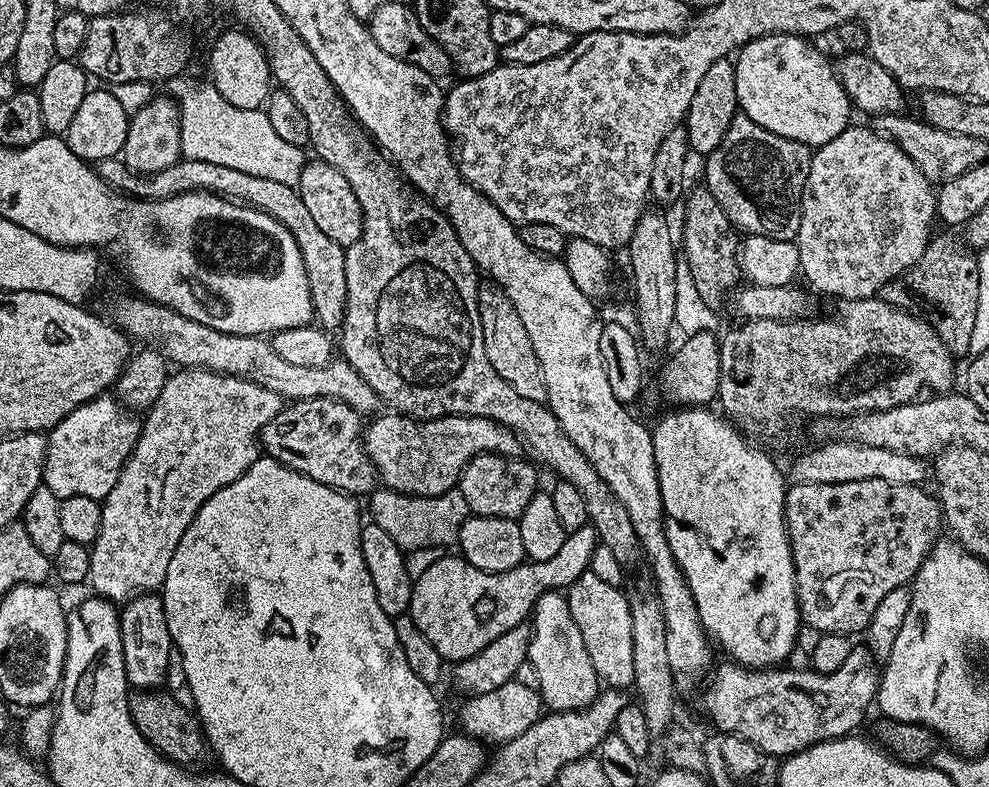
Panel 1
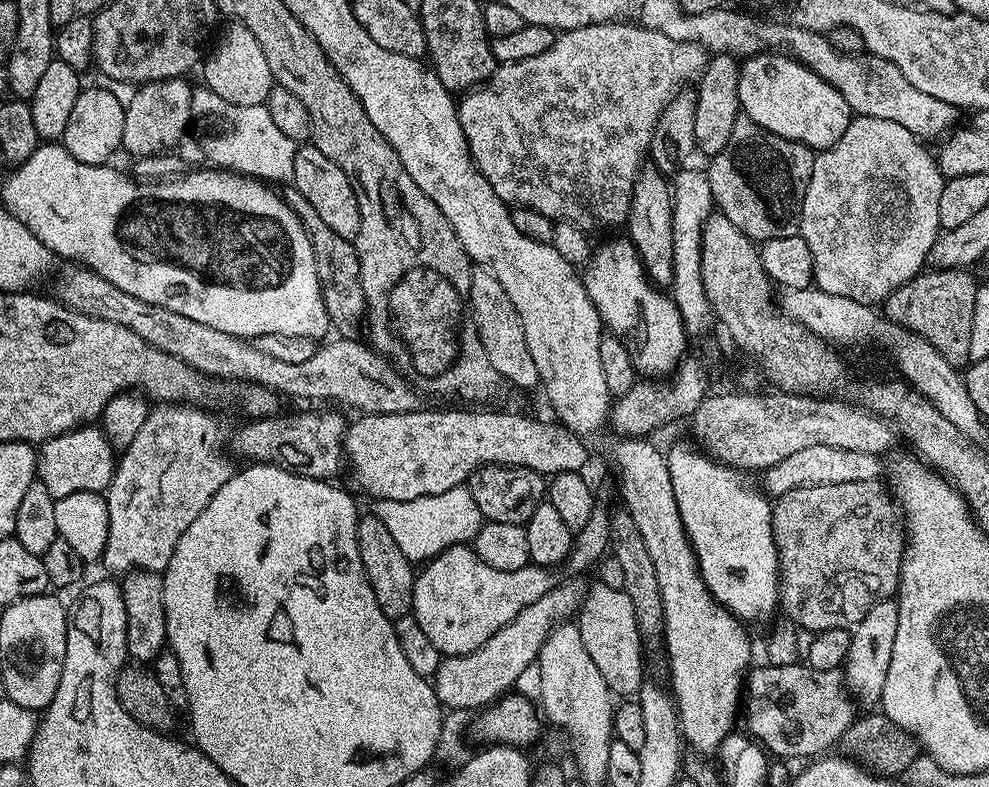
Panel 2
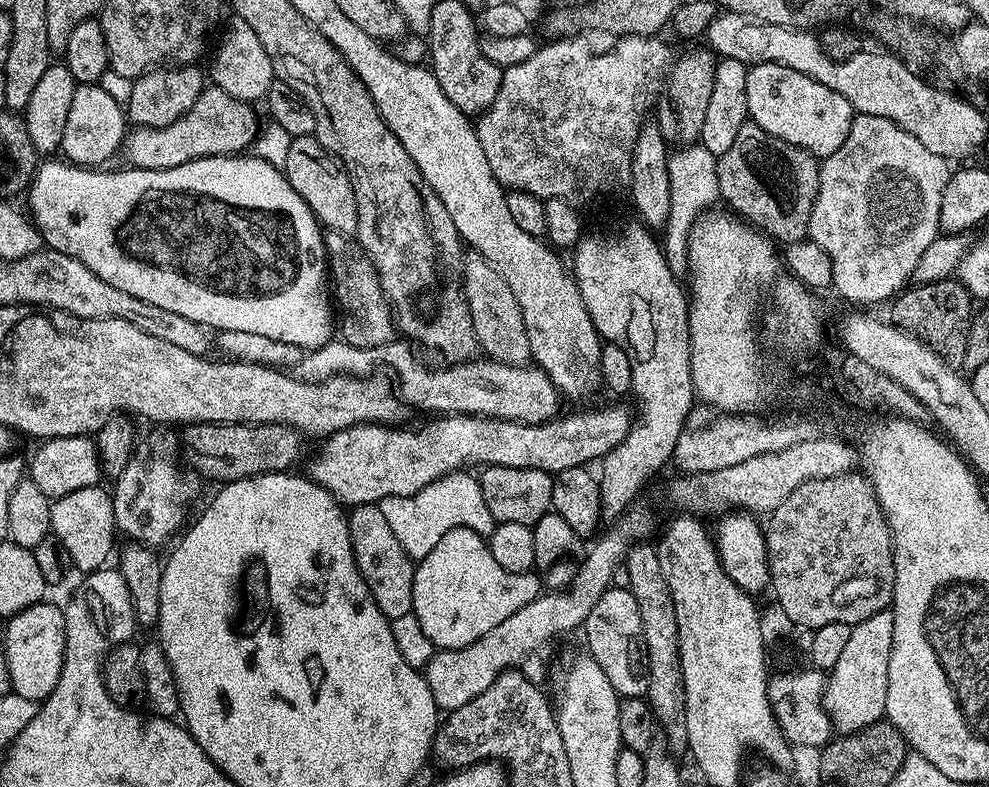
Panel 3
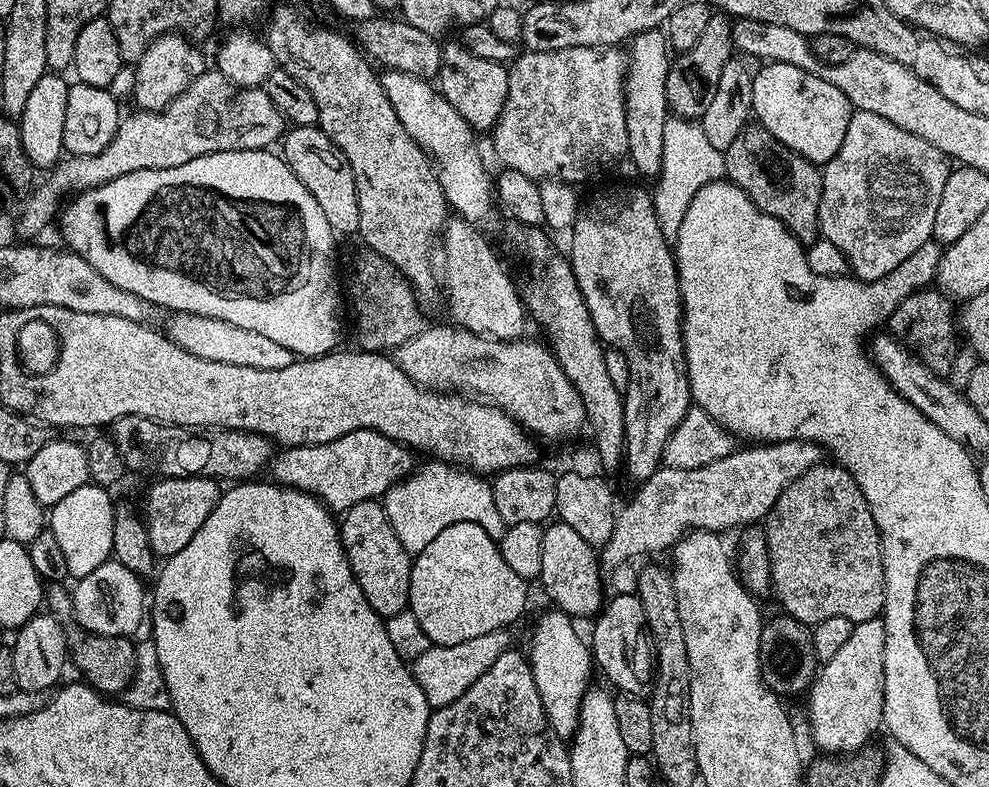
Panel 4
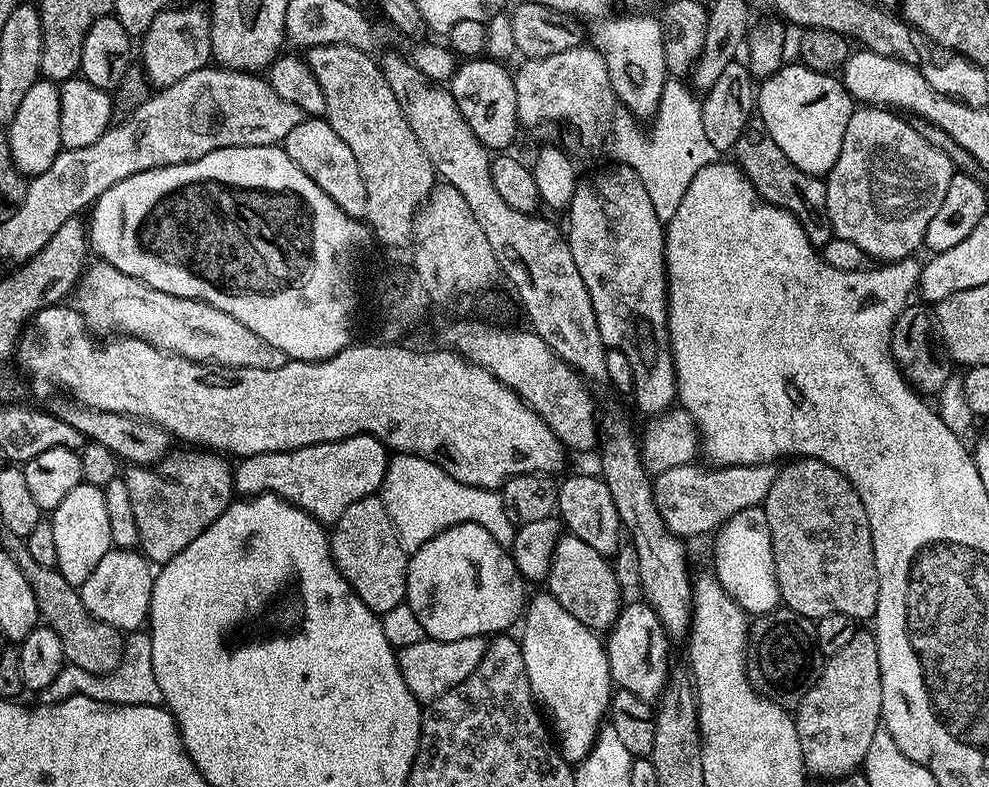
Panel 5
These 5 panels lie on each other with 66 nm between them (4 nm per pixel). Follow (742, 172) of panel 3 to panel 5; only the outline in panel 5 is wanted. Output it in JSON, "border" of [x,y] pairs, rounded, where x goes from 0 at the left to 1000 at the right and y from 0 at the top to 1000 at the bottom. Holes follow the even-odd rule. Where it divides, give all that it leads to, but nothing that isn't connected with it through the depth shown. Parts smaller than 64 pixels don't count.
{"border":[[[768,151],[757,152],[754,165],[750,165],[742,189],[742,203],[770,253],[807,277],[811,292],[815,292],[815,302],[819,302],[826,318],[832,316],[835,306],[841,304],[841,288],[835,267],[834,230],[807,216],[807,211],[803,211],[803,206],[787,191],[783,175],[779,175],[779,165],[775,165]]]}

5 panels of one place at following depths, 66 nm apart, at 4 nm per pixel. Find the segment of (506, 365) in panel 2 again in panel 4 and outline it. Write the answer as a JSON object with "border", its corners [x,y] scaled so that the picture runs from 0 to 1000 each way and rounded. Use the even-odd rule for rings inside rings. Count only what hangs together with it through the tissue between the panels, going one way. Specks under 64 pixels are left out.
{"border":[[[457,277],[450,283],[447,291],[447,305],[449,300],[449,366],[453,376],[453,396],[458,402],[460,410],[464,416],[471,418],[472,422],[479,422],[484,427],[491,427],[494,432],[524,432],[531,426],[530,422],[530,407],[532,408],[532,393],[530,390],[530,384],[528,380],[527,367],[524,361],[518,357],[518,351],[516,347],[510,342],[510,335],[508,332],[502,327],[502,320],[499,316],[493,311],[492,305],[489,302],[488,297],[484,295],[482,286],[476,280],[466,280],[464,277]]]}

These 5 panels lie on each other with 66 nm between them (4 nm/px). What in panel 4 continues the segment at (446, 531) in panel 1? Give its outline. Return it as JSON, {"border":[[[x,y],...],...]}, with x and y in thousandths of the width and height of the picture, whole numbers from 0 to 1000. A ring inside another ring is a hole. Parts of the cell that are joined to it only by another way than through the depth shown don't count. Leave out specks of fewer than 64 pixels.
{"border":[[[433,587],[400,611],[386,632],[390,648],[390,658],[394,668],[398,668],[398,679],[402,679],[402,689],[414,704],[431,699],[451,668],[459,668],[459,663],[479,663],[479,668],[487,668],[491,679],[499,689],[510,681],[511,663],[508,653],[504,653],[504,643],[499,643],[497,616],[488,604],[452,587]]]}

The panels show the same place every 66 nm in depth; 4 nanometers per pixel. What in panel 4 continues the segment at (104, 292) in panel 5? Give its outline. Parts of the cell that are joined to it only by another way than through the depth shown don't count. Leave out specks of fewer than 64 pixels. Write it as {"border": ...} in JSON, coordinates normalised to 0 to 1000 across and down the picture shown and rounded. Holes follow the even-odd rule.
{"border":[[[179,396],[173,405],[174,413],[168,417],[172,431],[184,440],[184,445],[212,460],[257,465],[257,470],[285,470],[301,456],[299,449],[289,445],[289,440],[268,429],[266,424],[261,424],[261,419],[245,419],[245,414],[237,414],[237,409],[201,402],[195,396]]]}

